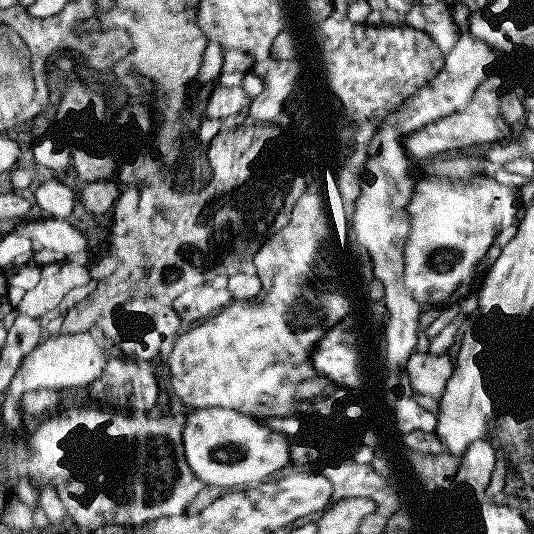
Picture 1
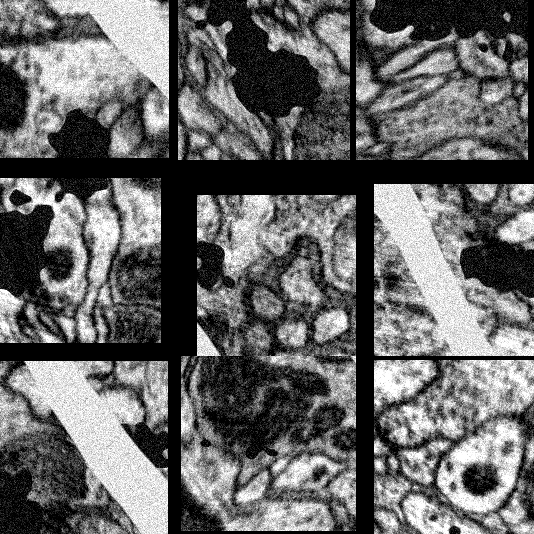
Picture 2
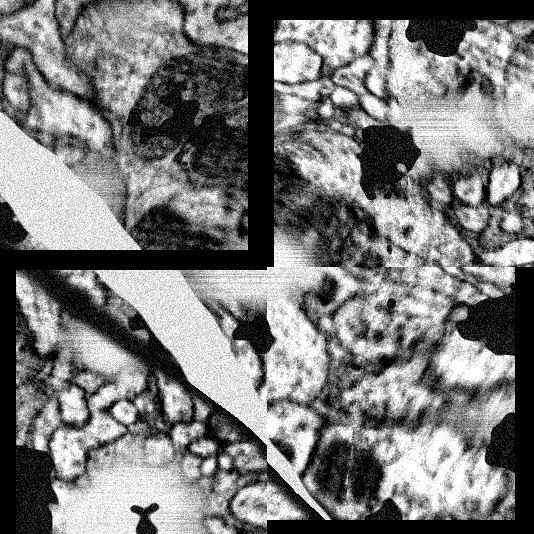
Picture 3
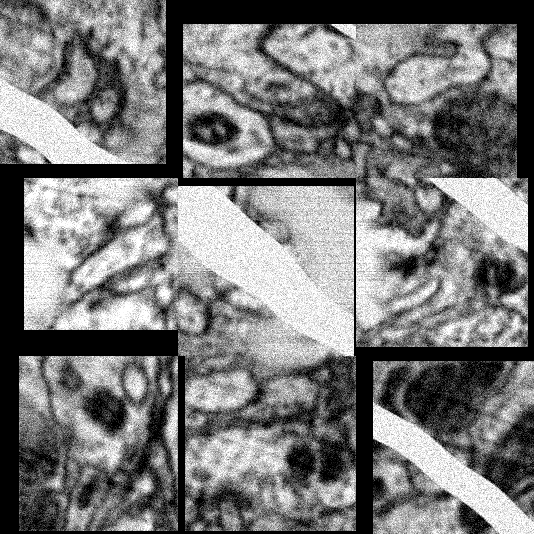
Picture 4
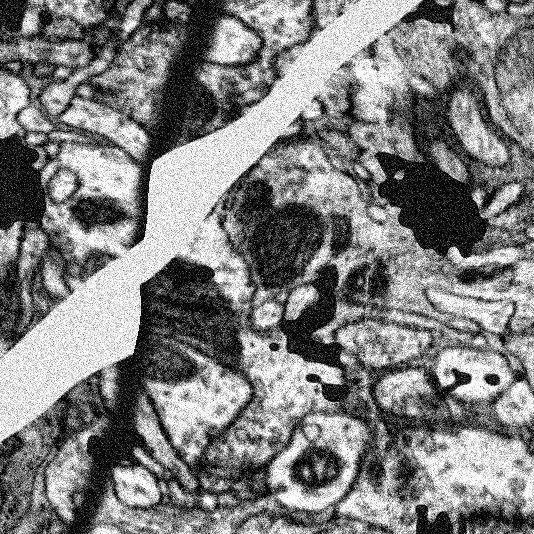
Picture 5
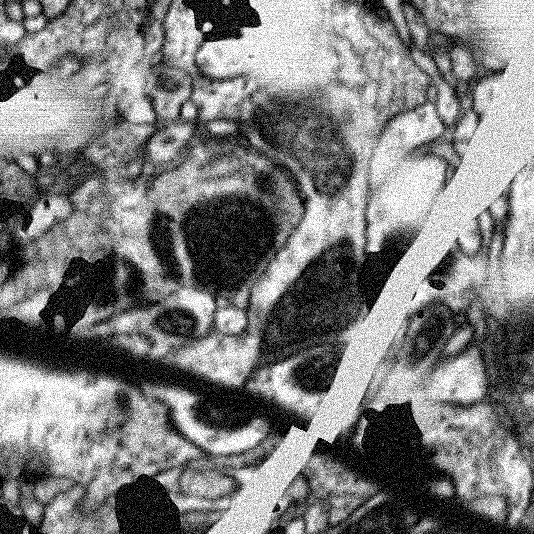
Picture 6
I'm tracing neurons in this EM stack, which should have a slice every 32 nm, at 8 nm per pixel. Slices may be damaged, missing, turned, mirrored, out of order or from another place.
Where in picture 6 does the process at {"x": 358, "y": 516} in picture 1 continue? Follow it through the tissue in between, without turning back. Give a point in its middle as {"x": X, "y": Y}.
{"x": 317, "y": 519}

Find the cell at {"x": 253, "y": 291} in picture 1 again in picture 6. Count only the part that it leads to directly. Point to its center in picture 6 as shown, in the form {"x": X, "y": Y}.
{"x": 232, "y": 321}

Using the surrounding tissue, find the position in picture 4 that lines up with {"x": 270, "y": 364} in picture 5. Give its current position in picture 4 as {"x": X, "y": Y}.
{"x": 429, "y": 530}

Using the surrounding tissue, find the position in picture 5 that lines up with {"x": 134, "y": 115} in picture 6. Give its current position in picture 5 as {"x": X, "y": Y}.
{"x": 378, "y": 118}

